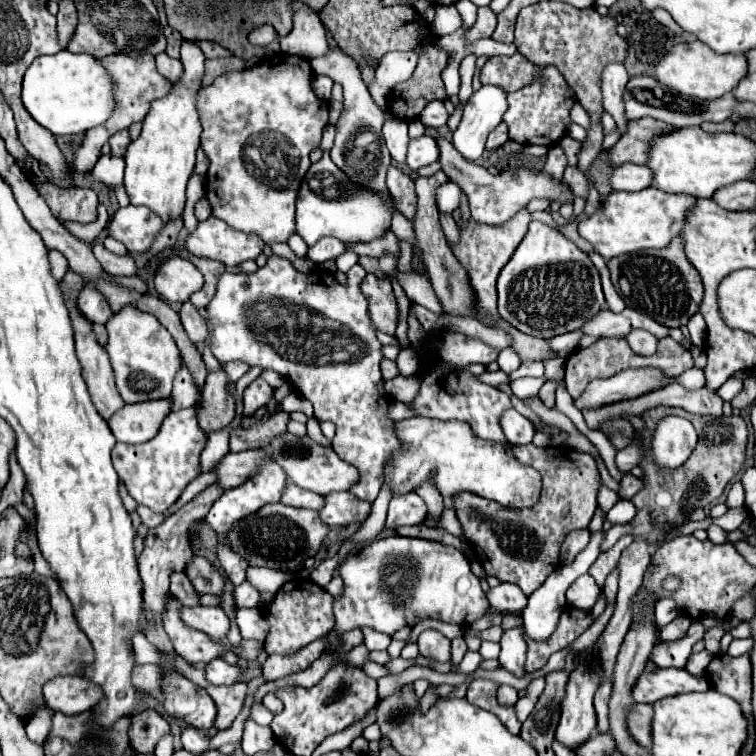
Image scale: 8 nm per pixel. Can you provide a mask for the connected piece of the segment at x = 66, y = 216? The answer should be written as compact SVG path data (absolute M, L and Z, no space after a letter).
M44 184L42 188L38 188L38 192L58 220L74 220L82 224L96 220L98 196L90 188L60 190L58 186Z

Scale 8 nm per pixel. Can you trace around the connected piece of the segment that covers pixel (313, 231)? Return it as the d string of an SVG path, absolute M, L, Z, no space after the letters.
M326 152L320 162L310 166L306 180L300 186L296 202L296 232L308 246L318 242L322 236L334 236L346 244L370 242L386 236L394 210L396 204L392 196L384 200L374 194L374 190L358 190L358 186L350 182L350 178L330 160L330 154Z

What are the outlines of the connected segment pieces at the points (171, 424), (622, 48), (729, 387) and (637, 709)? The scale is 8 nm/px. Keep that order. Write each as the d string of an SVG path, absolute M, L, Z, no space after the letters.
M184 408L170 412L150 442L138 446L118 442L112 450L112 464L120 480L124 480L128 494L138 504L148 506L156 514L166 514L176 504L182 490L200 474L200 452L206 442L208 436L202 434L194 408Z
M538 2L532 6L526 6L520 10L516 20L516 40L518 52L526 56L532 64L548 66L554 64L560 74L566 78L566 82L574 88L578 102L584 106L584 110L590 114L590 130L588 140L580 150L578 168L588 168L592 160L602 150L602 124L600 118L604 114L602 108L602 90L600 90L600 76L602 66L606 62L624 62L628 54L628 42L616 34L618 22L610 16L600 16L596 8L578 10L564 2Z
M728 378L728 380L716 390L716 394L720 394L726 402L730 402L740 390L742 390L742 380L738 380L738 378Z
M634 704L628 716L628 730L632 738L650 750L650 718L654 716L652 704Z

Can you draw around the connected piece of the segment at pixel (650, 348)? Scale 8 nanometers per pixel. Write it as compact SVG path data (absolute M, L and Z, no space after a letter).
M634 330L626 336L626 342L630 344L630 348L636 352L636 354L642 354L642 356L650 356L656 352L656 344L658 344L658 338L654 338L650 332L646 330Z

